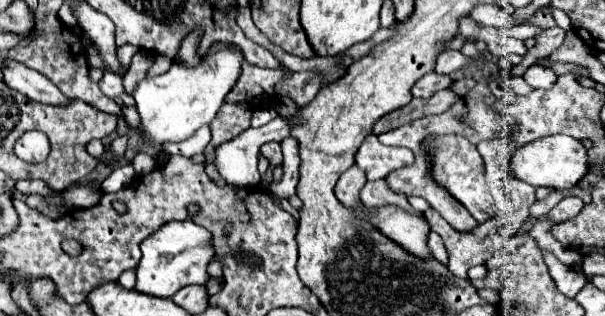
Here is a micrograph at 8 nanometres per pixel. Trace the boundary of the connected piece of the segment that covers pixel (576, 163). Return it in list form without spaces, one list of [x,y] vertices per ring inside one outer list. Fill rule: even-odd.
[[[548,136],[540,138],[528,146],[522,146],[510,154],[510,166],[516,178],[532,184],[532,186],[546,186],[554,190],[568,190],[576,186],[588,172],[588,150],[584,144],[570,136]]]

